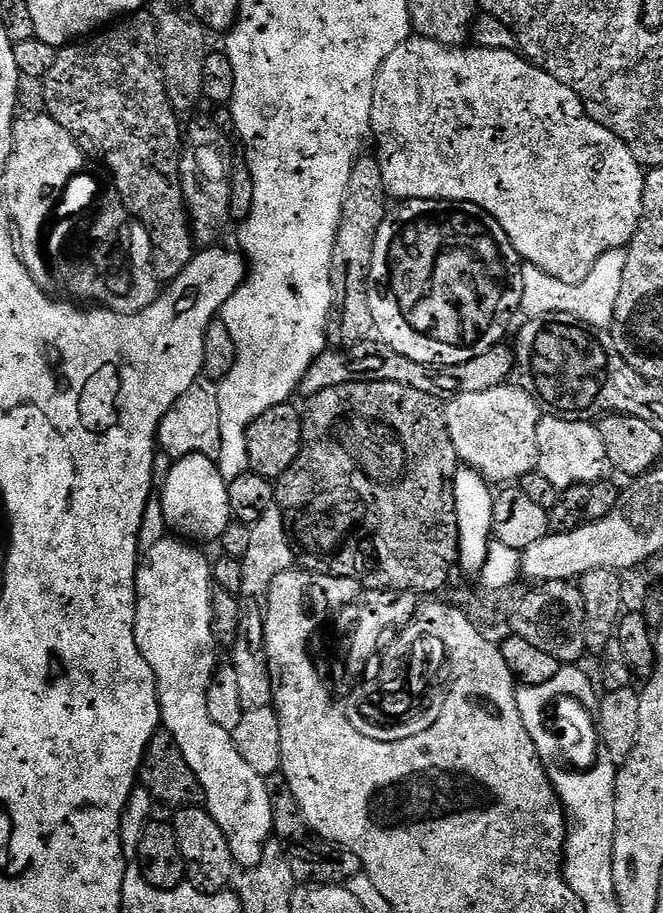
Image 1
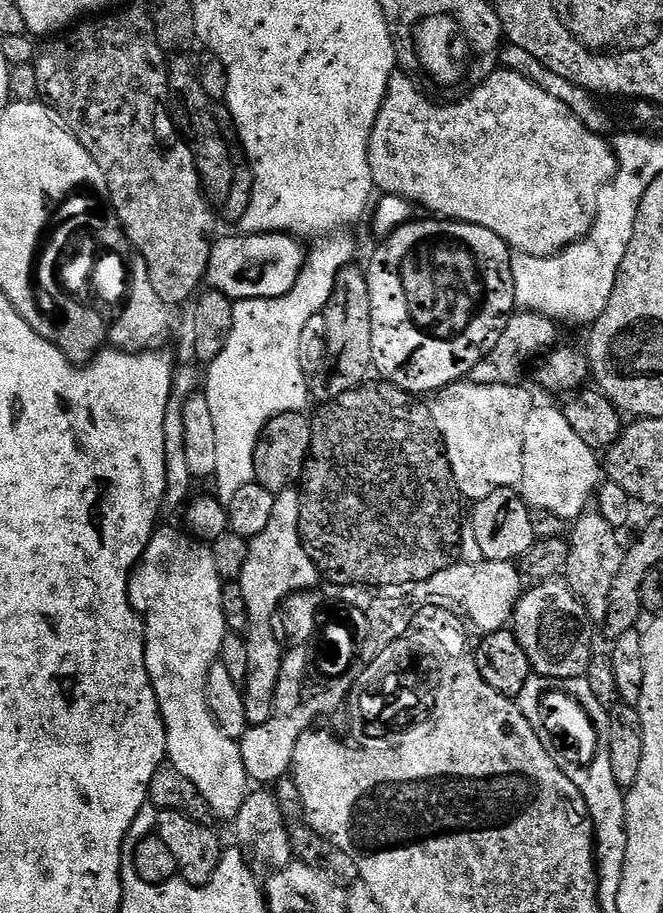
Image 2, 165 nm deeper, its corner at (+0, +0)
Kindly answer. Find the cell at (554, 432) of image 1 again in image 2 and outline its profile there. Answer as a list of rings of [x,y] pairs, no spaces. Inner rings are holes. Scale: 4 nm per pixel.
[[[533,407],[530,418],[526,418],[522,478],[518,485],[528,507],[548,510],[558,518],[575,521],[589,507],[601,480],[602,464],[597,453],[574,434],[563,411],[559,407]]]

